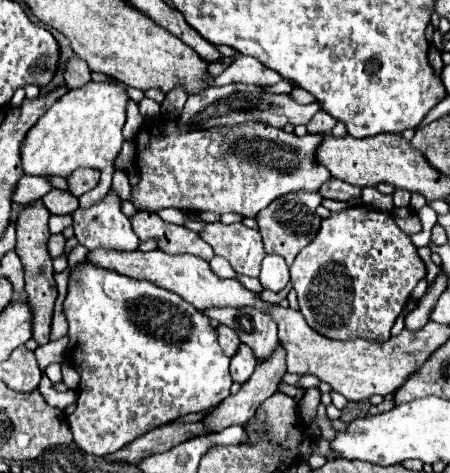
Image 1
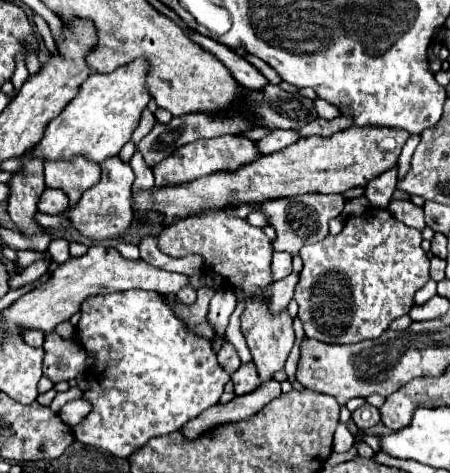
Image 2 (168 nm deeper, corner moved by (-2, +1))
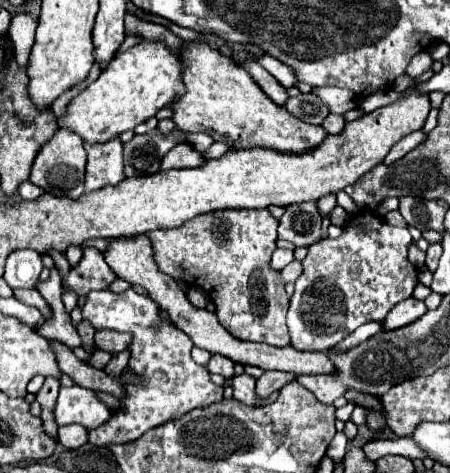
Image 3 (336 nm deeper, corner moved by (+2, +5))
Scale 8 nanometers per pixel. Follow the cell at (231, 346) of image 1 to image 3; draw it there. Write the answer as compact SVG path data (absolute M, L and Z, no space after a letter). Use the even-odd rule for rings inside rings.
M213 355L213 357L211 357L211 361L207 363L207 369L209 369L209 373L223 375L225 379L233 377L233 367L235 367L235 363L233 363L231 359L223 357L223 355Z

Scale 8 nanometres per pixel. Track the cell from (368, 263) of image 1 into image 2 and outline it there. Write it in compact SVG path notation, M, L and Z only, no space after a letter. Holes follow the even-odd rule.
M369 207L363 215L359 217L349 217L343 225L343 231L339 235L327 235L323 241L315 243L315 245L307 245L299 251L301 259L303 259L303 271L299 273L299 283L295 287L295 301L299 305L299 319L303 321L303 329L305 329L305 335L307 337L313 337L313 339L319 339L319 341L325 341L325 343L357 343L357 341L363 341L363 339L377 339L381 333L385 333L389 329L389 325L401 317L401 315L407 315L409 309L413 307L413 295L417 289L421 289L427 281L429 281L429 257L427 253L421 249L421 243L423 237L421 237L421 231L417 229L411 229L407 227L405 223L397 221L387 209L379 209L379 207Z

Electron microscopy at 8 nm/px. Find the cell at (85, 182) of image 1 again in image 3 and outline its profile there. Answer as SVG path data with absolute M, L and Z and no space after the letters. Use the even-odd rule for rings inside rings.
M57 129L53 139L47 141L31 167L31 177L29 181L37 187L41 187L45 193L51 195L59 195L59 197L71 197L77 199L83 193L83 179L85 179L85 149L83 149L83 139L79 139L79 135L71 133L71 131L63 131Z

